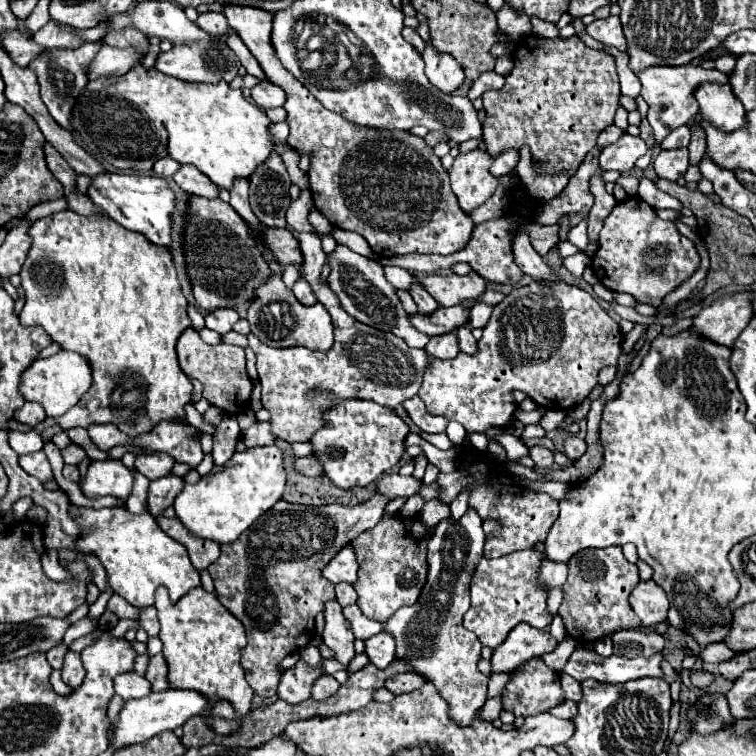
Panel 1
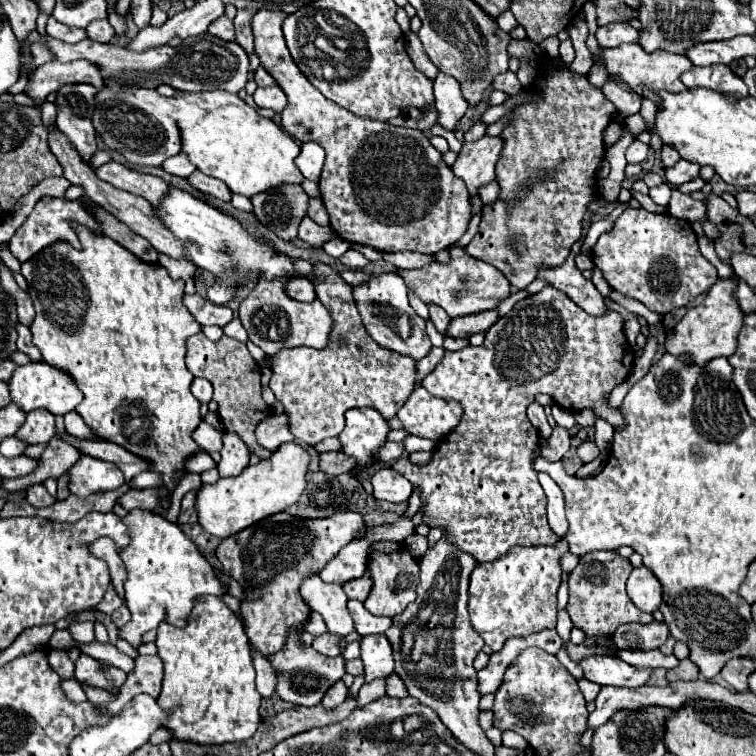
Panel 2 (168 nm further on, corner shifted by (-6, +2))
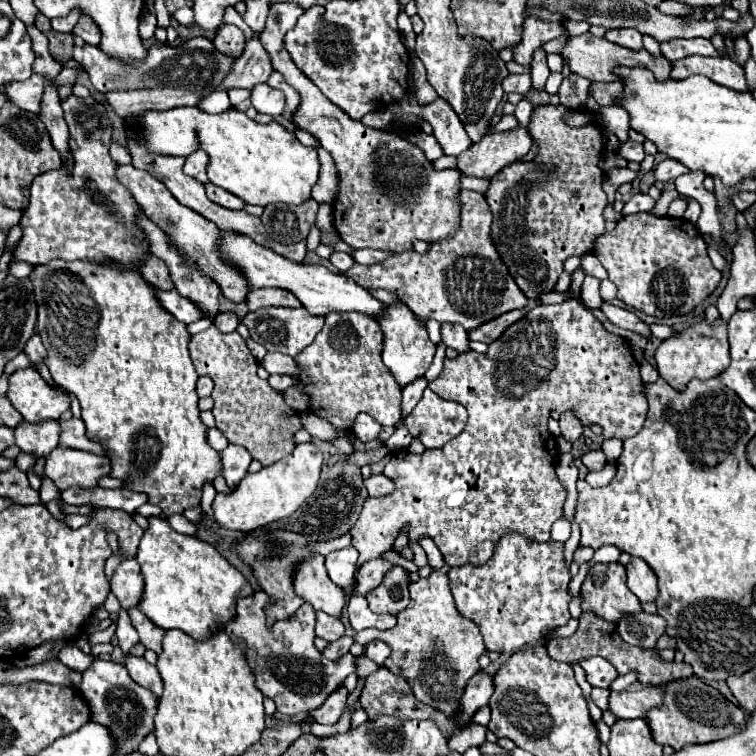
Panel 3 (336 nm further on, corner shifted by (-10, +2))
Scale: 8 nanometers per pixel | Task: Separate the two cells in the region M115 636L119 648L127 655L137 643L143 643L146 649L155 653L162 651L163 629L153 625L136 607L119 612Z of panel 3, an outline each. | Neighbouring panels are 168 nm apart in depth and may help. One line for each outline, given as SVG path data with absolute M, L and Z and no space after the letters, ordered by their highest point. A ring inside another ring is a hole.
M136 607L128 608L126 611L129 613L131 625L139 634L140 643L143 643L143 646L148 650L160 653L164 637L163 629L153 625L151 620L147 619Z
M122 609L119 612L115 636L117 637L117 640L119 640L119 648L127 655L130 655L129 653L133 646L140 643L139 634L134 626L131 625L129 613L125 609Z

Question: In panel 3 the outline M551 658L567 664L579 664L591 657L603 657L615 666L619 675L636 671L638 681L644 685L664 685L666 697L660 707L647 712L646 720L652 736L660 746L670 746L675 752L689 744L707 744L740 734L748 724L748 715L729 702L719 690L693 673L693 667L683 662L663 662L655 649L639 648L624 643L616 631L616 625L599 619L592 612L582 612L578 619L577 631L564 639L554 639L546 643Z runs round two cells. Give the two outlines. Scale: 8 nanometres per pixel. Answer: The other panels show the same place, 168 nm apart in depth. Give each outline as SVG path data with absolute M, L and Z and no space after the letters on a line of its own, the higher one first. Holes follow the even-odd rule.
M582 612L578 619L577 631L564 639L554 639L546 643L547 651L551 658L567 664L579 664L582 660L591 657L603 657L615 666L619 675L625 675L636 671L638 681L644 685L660 686L671 683L674 680L682 680L694 676L693 667L683 662L663 662L655 649L639 648L624 643L616 631L616 625L607 620L599 619L592 612Z
M691 676L682 680L674 680L664 684L666 697L660 707L647 712L646 720L651 727L652 736L660 746L670 746L675 752L682 750L689 744L707 744L723 740L735 734L740 734L748 724L748 715L740 708L729 702L719 690L712 688L706 681L698 676Z

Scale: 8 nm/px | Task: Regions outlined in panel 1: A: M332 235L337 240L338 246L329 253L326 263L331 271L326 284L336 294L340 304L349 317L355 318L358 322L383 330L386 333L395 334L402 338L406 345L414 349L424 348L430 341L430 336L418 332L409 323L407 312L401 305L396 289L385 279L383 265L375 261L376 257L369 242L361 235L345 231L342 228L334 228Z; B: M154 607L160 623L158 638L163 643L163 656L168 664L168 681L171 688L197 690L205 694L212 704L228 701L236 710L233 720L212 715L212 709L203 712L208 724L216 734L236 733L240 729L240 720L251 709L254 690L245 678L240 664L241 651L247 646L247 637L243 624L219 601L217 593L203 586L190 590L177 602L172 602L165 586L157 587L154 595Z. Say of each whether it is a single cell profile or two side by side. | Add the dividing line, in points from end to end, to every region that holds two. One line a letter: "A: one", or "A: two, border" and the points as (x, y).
A: two, border (338, 245), (346, 245), (362, 255), (371, 257)
B: one

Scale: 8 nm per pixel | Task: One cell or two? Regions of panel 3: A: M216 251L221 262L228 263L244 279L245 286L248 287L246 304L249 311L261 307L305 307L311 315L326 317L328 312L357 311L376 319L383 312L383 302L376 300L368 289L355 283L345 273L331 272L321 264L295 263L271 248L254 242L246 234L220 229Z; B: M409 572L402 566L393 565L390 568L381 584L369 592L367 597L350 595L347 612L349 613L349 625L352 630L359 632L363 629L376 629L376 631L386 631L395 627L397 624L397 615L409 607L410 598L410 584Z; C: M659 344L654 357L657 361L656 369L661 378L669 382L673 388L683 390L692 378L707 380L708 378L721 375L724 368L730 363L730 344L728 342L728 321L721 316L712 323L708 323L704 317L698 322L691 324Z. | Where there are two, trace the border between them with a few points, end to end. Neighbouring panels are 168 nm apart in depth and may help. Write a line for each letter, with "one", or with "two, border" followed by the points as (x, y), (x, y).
A: two, border (248, 291), (265, 286), (281, 287), (290, 291), (302, 306)
B: two, border (366, 597), (367, 605), (371, 610), (376, 613), (391, 613), (395, 617)
C: one

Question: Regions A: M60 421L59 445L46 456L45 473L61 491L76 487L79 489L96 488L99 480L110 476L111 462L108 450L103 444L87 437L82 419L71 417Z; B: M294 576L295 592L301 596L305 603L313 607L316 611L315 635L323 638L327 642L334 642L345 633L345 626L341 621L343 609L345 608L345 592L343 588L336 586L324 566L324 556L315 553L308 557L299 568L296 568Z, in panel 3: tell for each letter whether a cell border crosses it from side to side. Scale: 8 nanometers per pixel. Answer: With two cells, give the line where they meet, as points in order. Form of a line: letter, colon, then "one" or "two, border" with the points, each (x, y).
A: two, border (59, 445), (84, 450), (108, 456)
B: two, border (316, 611), (322, 610), (340, 619)

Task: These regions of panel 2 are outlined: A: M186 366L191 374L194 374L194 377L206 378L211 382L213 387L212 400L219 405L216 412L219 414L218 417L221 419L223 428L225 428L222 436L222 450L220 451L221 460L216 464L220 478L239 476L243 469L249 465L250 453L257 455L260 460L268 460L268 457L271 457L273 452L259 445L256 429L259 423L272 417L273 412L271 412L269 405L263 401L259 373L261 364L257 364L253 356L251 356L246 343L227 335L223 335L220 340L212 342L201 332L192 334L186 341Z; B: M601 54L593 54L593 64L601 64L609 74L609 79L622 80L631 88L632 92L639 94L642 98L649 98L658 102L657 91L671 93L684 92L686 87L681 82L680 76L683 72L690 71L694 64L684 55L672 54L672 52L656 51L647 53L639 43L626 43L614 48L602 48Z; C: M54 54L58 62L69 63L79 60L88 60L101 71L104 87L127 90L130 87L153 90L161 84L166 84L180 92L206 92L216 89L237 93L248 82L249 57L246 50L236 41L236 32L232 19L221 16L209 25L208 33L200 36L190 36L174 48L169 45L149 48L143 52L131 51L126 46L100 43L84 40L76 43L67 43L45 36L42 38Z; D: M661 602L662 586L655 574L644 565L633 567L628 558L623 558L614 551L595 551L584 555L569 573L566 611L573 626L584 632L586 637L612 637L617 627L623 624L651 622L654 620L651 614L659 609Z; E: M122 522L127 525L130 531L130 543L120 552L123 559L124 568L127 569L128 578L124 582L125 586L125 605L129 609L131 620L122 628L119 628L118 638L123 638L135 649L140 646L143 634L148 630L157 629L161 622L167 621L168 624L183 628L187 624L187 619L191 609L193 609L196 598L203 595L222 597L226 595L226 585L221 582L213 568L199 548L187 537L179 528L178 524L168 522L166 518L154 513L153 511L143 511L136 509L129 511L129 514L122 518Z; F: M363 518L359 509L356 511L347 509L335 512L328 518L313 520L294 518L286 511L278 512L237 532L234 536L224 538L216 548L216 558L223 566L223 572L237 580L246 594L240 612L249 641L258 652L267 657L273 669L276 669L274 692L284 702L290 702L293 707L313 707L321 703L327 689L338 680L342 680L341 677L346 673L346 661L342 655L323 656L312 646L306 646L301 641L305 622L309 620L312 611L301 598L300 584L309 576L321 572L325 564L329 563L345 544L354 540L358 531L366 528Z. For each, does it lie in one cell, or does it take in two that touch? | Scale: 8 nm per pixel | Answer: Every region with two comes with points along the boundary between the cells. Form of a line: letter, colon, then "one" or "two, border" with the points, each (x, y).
A: two, border (224, 432), (235, 433), (246, 445), (249, 453)
B: one
C: two, border (208, 33), (226, 41), (236, 41)
D: two, border (633, 567), (625, 582), (626, 594), (640, 610), (650, 614)
E: one
F: two, border (303, 625), (293, 626), (286, 633), (286, 639), (282, 646), (267, 657)

